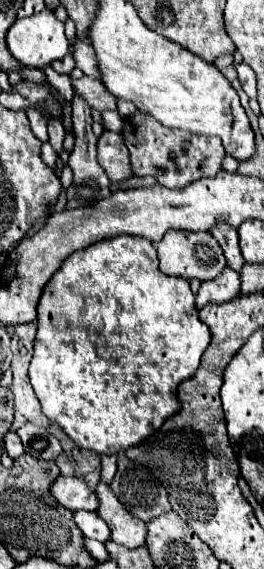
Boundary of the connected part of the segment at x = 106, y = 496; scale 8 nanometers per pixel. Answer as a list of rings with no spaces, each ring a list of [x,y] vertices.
[[[99,483],[95,493],[99,495],[99,517],[111,527],[111,541],[125,545],[129,549],[143,547],[147,525],[141,519],[135,519],[115,497],[107,483]]]

